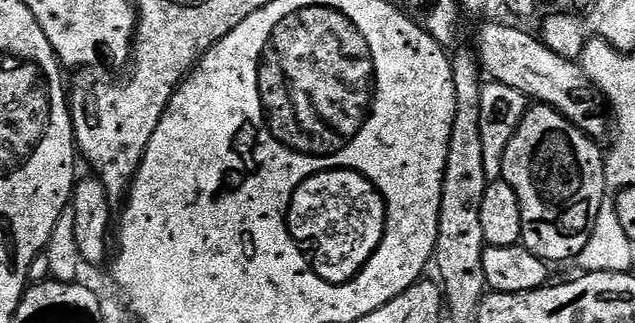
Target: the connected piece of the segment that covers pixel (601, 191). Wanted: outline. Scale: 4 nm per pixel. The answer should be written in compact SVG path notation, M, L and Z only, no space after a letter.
M545 105L531 106L526 115L519 123L519 127L515 131L515 135L508 142L507 151L503 155L503 169L501 178L508 185L512 185L512 189L516 193L516 197L520 201L520 217L522 218L522 237L521 246L527 247L532 253L536 253L536 257L546 260L547 264L562 263L565 259L570 261L577 260L578 254L584 249L584 245L588 245L588 237L592 237L592 225L596 225L596 213L600 213L603 203L608 199L608 188L606 185L606 160L604 151L595 140L589 135L585 135L579 127L572 125L562 116L556 109Z

